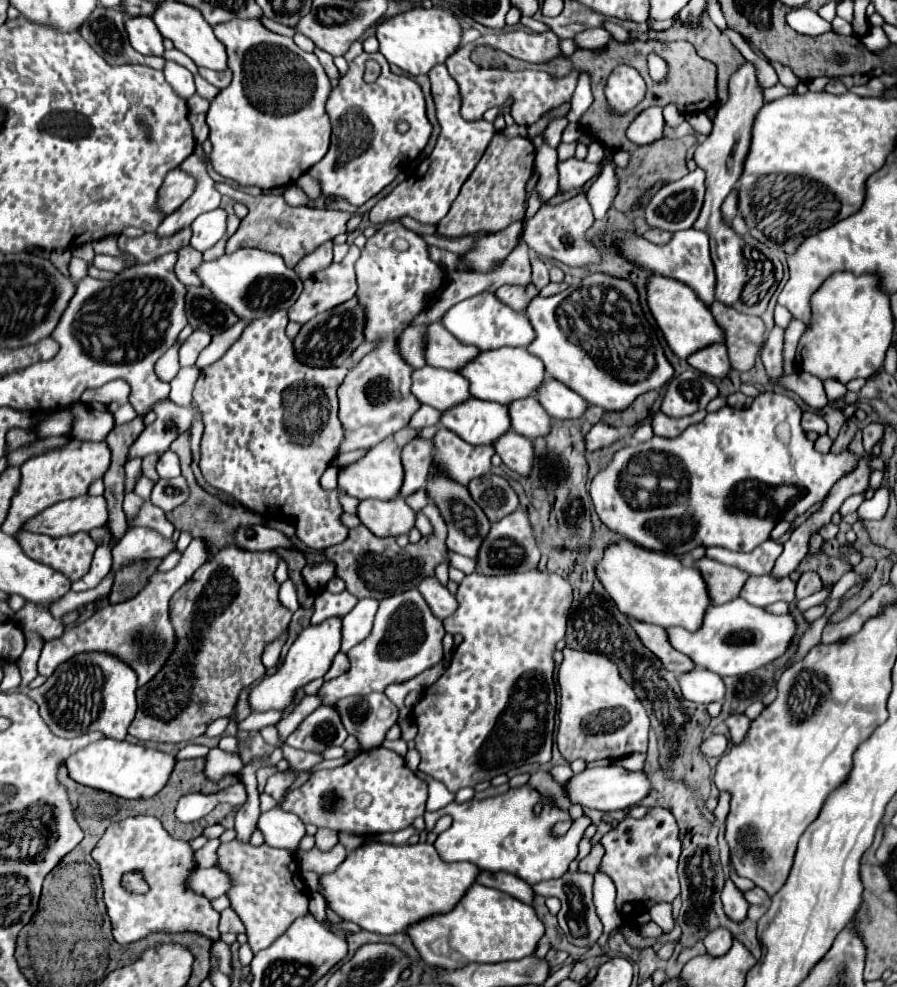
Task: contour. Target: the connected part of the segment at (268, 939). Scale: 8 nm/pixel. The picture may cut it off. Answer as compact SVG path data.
M233 840L229 844L221 844L219 868L223 868L233 880L233 888L227 892L227 896L231 900L231 908L247 926L247 942L253 952L271 946L295 918L309 912L309 894L301 880L299 862L295 854L287 854L287 850L271 848L267 844L255 848L251 844Z

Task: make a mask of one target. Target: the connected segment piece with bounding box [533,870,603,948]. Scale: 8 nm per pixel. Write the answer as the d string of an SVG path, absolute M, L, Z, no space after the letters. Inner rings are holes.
M581 870L575 872L565 872L561 878L551 880L551 882L539 882L533 886L535 894L539 896L555 896L561 900L561 910L557 914L559 918L559 926L565 934L565 938L575 944L575 946L585 946L591 948L599 936L603 934L603 924L595 912L595 904L593 904L593 876Z

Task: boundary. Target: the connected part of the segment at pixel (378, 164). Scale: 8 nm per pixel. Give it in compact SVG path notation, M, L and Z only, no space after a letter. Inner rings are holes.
M363 52L349 64L349 72L331 90L327 114L333 122L331 148L307 174L319 180L323 196L345 198L353 206L365 204L371 196L391 184L403 166L425 148L431 134L421 86L407 76L393 74L379 52ZM367 60L379 60L381 66L381 76L373 84L365 84L363 80ZM397 120L405 120L409 130L403 134L397 132Z

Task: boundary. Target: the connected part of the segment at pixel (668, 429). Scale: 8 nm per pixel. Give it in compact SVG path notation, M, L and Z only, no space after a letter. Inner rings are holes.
M701 410L701 412L695 412L687 418L667 418L663 412L657 412L653 416L653 432L661 438L677 438L683 434L683 430L687 430L687 426L699 422L707 412Z

